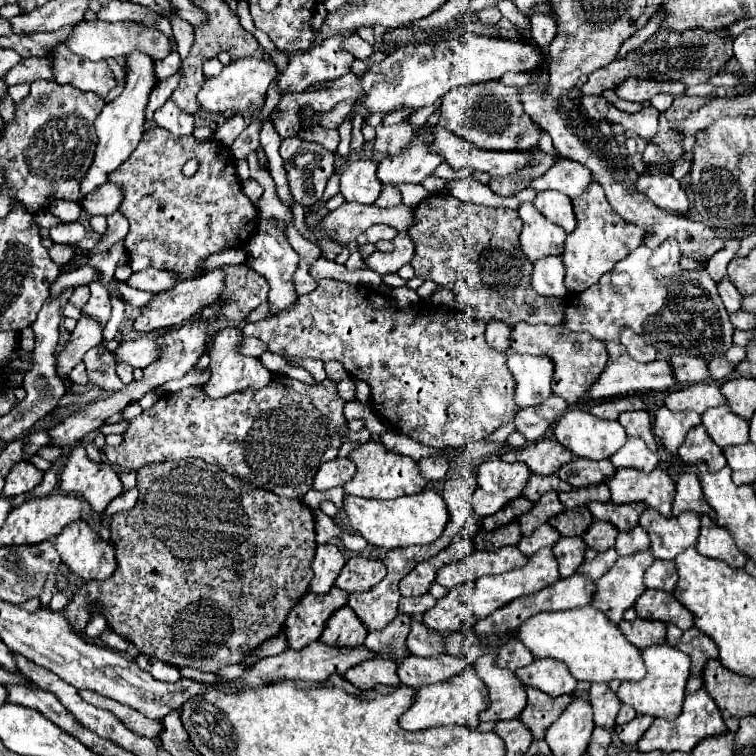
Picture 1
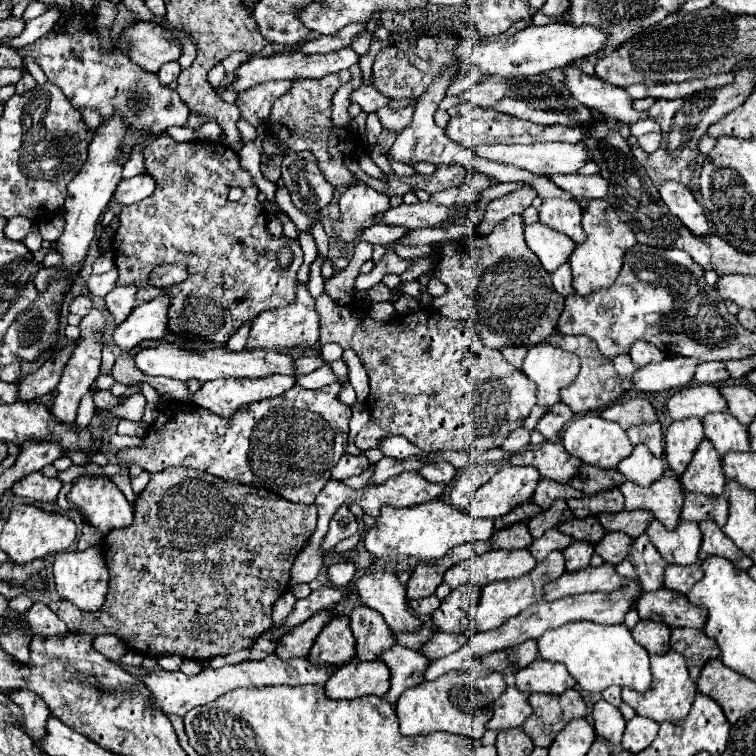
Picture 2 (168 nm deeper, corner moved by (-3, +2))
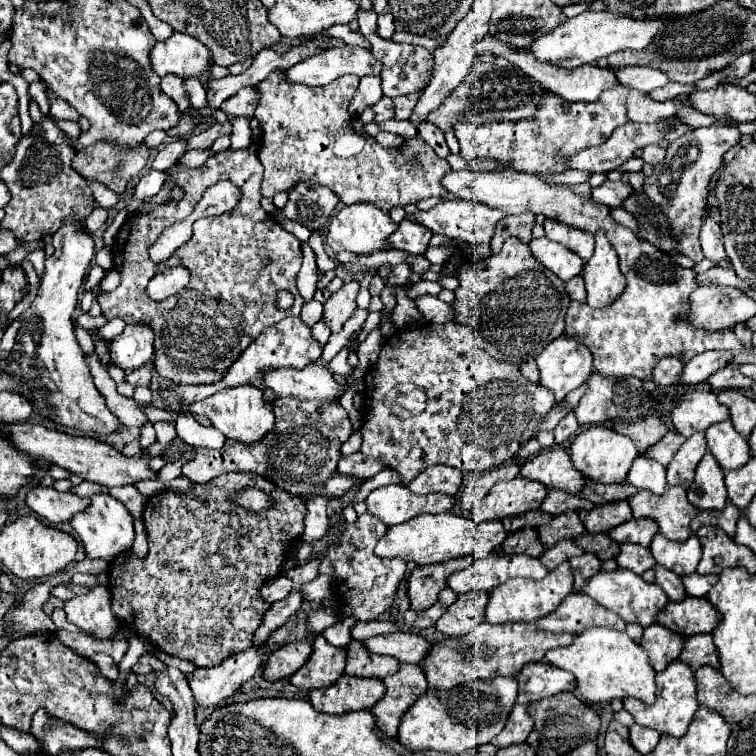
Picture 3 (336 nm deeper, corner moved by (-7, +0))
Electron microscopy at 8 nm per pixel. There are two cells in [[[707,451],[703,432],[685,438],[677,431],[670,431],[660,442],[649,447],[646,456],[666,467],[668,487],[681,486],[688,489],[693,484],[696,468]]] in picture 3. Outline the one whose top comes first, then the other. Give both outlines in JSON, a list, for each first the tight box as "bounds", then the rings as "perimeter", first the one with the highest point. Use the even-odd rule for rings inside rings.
[{"bounds":[646,431,687,467],"perimeter":[[[670,431],[660,442],[649,447],[646,456],[660,462],[661,465],[667,467],[671,463],[673,456],[677,453],[681,445],[687,441],[685,436],[678,434],[677,431]]]},{"bounds":[666,432,707,488],"perimeter":[[[696,432],[687,438],[666,467],[668,487],[690,488],[695,479],[696,468],[707,451],[707,441],[703,432]]]}]

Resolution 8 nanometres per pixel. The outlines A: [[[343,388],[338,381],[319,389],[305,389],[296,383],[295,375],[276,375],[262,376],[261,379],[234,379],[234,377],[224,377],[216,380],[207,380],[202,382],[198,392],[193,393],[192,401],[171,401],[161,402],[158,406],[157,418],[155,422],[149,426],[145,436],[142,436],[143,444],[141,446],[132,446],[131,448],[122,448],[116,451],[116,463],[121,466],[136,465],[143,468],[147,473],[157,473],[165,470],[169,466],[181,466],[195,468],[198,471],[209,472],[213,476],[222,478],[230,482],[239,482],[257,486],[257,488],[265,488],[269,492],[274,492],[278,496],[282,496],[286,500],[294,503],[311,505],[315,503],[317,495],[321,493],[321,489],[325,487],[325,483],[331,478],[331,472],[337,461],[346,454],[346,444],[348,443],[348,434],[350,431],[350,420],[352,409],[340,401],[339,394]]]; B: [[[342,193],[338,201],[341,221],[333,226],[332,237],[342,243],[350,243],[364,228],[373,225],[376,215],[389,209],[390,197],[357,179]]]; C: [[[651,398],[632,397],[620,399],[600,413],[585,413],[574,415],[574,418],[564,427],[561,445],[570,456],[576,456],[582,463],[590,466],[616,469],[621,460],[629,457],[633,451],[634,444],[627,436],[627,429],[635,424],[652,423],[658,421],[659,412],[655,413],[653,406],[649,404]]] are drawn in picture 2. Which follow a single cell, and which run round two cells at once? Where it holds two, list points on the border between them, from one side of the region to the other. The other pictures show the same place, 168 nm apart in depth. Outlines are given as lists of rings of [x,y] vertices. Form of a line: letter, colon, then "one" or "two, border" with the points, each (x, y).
A: two, border (295, 382), (282, 393), (250, 402), (227, 416), (215, 414), (206, 407), (191, 402)
B: one
C: two, border (600, 413), (602, 417), (618, 423), (626, 431)

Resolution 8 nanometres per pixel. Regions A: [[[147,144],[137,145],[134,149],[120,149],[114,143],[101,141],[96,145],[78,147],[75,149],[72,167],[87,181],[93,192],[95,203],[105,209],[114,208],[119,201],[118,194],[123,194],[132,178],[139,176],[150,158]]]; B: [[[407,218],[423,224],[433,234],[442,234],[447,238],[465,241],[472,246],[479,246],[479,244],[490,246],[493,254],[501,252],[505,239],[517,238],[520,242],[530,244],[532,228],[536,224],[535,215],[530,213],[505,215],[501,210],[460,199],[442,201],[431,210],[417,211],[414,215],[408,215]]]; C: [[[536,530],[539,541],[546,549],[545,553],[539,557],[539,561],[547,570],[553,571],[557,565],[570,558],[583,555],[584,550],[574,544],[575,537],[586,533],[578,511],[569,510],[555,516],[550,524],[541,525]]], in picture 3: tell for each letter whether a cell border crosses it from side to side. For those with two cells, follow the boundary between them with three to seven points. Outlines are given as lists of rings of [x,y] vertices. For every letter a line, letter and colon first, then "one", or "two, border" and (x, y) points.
A: two, border (87, 181), (91, 179), (99, 181), (117, 194)
B: two, border (506, 215), (494, 227), (490, 245)
C: two, border (573, 541), (567, 538), (561, 539), (546, 549)

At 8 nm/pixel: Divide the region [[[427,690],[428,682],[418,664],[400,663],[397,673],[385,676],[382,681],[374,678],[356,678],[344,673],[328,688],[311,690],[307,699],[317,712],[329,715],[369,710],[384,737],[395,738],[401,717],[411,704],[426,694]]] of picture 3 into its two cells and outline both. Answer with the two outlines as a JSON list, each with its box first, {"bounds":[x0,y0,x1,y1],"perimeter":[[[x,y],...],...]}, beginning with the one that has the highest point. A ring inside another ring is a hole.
[{"bounds":[369,663,428,738],"perimeter":[[[400,663],[397,673],[383,678],[385,692],[369,712],[374,716],[377,728],[384,737],[395,738],[401,717],[411,704],[428,690],[425,674],[418,664]]]},{"bounds":[308,673,385,715],"perimeter":[[[344,673],[328,686],[314,689],[308,694],[308,701],[317,712],[341,715],[347,712],[370,710],[383,698],[385,685],[374,678],[356,678]]]}]

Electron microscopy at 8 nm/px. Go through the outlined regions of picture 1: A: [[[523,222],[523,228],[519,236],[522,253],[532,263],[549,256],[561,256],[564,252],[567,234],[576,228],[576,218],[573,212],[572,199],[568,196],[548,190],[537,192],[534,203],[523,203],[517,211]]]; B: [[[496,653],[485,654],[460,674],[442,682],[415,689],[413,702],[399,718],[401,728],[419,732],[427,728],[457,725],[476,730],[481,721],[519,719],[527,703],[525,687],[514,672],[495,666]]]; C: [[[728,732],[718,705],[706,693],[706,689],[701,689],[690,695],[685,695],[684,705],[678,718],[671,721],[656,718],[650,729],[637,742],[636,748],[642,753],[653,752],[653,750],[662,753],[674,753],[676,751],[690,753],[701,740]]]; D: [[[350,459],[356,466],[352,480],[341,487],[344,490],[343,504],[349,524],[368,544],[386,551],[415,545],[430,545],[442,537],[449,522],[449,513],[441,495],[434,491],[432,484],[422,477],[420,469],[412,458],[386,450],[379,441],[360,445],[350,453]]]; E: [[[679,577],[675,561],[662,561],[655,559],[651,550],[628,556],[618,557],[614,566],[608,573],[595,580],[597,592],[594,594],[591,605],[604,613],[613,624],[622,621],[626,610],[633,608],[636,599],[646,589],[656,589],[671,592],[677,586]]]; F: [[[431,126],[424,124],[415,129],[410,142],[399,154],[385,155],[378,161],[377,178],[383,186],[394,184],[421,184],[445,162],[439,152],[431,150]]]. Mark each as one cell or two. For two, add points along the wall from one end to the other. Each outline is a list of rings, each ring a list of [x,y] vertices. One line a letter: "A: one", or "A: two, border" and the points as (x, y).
A: two, border (533, 204), (539, 213), (554, 224), (559, 225), (567, 233)
B: two, border (473, 666), (488, 690), (488, 705), (478, 715), (481, 720)
C: one
D: two, border (431, 486), (418, 493), (387, 499), (359, 496), (345, 497)
E: two, border (654, 558), (644, 570), (643, 581), (647, 588)
F: one

